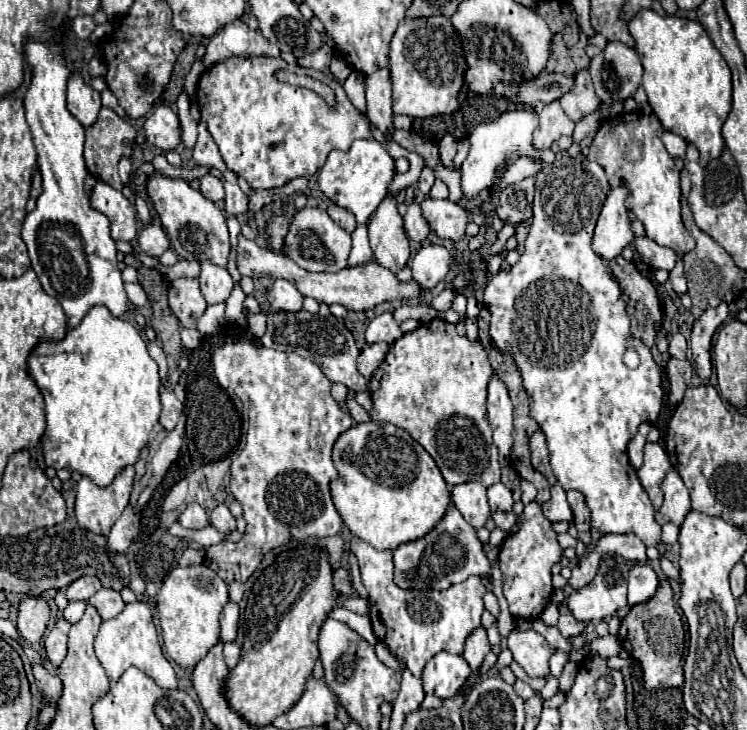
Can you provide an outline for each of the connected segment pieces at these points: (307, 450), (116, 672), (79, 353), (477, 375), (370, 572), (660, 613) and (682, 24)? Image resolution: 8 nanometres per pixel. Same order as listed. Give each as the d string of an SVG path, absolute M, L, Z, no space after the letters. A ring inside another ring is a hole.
M249 341L225 343L213 353L213 373L215 377L227 377L233 385L235 395L241 399L249 411L249 431L247 445L241 455L231 463L231 483L229 491L233 499L241 503L245 513L247 529L237 543L223 541L211 545L205 555L207 567L211 567L225 583L247 581L259 567L263 555L275 547L285 545L289 539L303 541L305 537L327 537L341 531L341 517L331 501L331 477L337 477L337 469L331 461L331 451L341 433L345 433L353 419L349 411L331 397L331 379L321 371L311 359L299 357L291 351L277 351L267 347L257 347Z
M141 601L125 605L125 609L117 617L103 621L99 635L95 639L95 653L97 653L97 659L101 661L103 669L107 671L109 681L117 681L123 675L123 671L133 665L133 667L141 669L143 673L147 673L161 689L177 687L175 671L161 651L161 645L157 639L157 629L153 625L153 617L151 617L151 609Z
M95 305L61 341L39 343L33 357L37 357L37 363L29 363L29 373L45 397L47 429L41 443L47 467L77 471L99 487L111 485L125 467L137 463L139 453L147 445L149 433L161 413L161 381L157 363L147 353L143 337L131 323L113 317L103 305Z
M443 319L421 323L413 333L399 337L385 361L369 381L373 399L371 419L393 423L409 431L435 459L445 481L453 487L465 481L479 481L485 487L501 477L497 447L493 445L487 421L487 385L495 377L483 343L459 335L455 325Z
M353 537L351 551L357 557L361 581L369 591L369 617L375 635L391 649L397 659L401 659L409 667L415 677L421 675L423 663L427 663L427 659L431 659L439 651L463 655L465 639L477 627L481 627L481 613L485 611L483 593L487 589L481 583L481 577L473 575L467 581L449 587L447 591L403 591L391 583L391 549L377 551L359 537Z
M661 581L657 593L649 601L631 607L627 617L621 621L617 637L623 649L641 663L647 689L669 689L683 685L683 651L679 645L685 645L685 629L681 615L677 613L669 581Z
M643 9L629 21L629 31L645 69L641 85L653 113L665 131L677 133L697 147L705 167L725 149L721 127L731 111L729 65L699 21L675 15L661 17L651 9Z

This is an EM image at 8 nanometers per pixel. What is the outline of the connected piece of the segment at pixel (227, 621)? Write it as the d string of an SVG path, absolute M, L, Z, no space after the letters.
M227 603L221 611L219 617L219 625L221 625L221 641L223 643L231 643L237 637L237 625L239 625L239 607L237 603Z

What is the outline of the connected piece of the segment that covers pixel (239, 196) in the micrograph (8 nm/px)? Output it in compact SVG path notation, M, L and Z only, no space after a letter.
M229 169L223 173L225 175L225 203L227 203L227 213L231 215L243 215L247 213L247 203L249 203L249 197L247 193L243 193L237 185L237 177L235 173L231 173Z

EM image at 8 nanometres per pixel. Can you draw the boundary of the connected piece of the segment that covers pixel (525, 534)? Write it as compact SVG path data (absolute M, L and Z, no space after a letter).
M535 501L525 505L525 511L517 517L517 531L507 535L499 557L499 567L503 571L503 593L515 619L539 619L553 595L551 567L559 563L561 555L563 549L557 543L557 533L553 531L553 523L543 515L541 505Z

